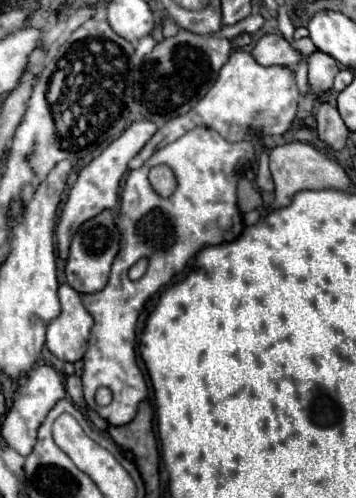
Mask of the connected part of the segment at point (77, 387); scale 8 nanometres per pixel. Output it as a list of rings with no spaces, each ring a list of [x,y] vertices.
[[[68,376],[66,378],[66,392],[70,396],[70,400],[80,406],[80,408],[86,408],[86,400],[82,396],[82,382],[78,376]]]

